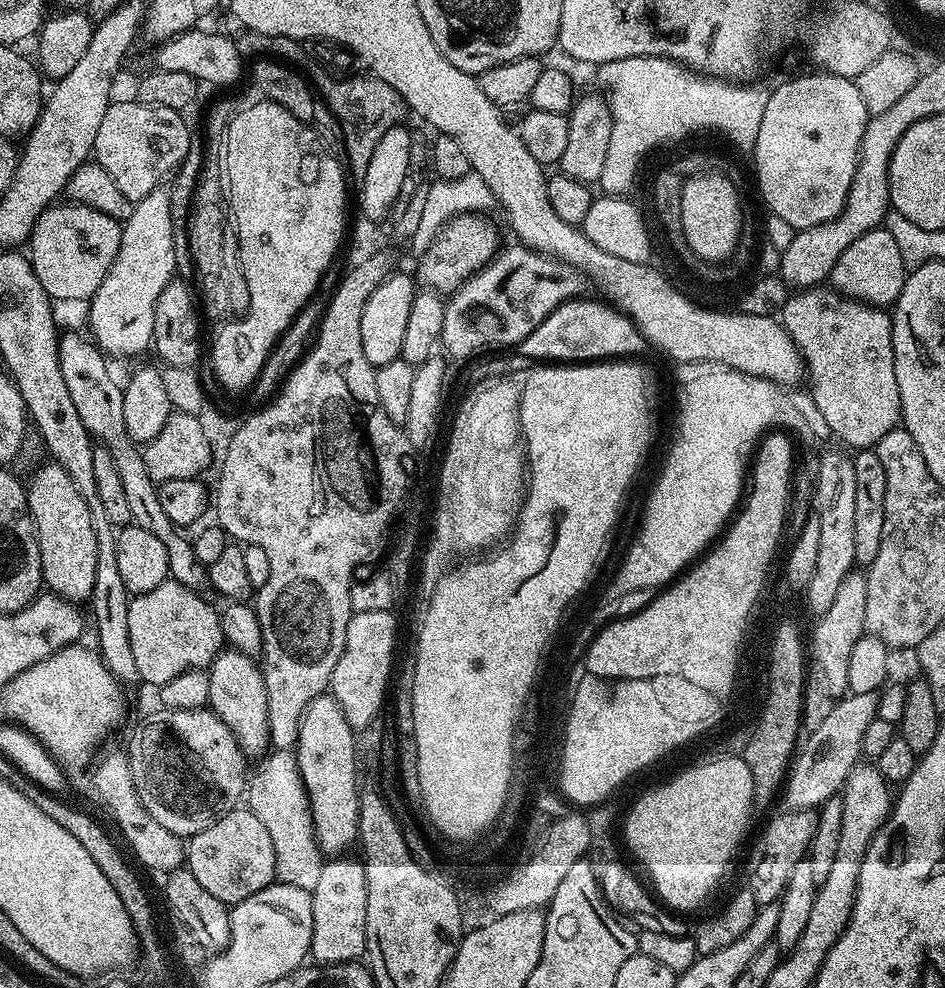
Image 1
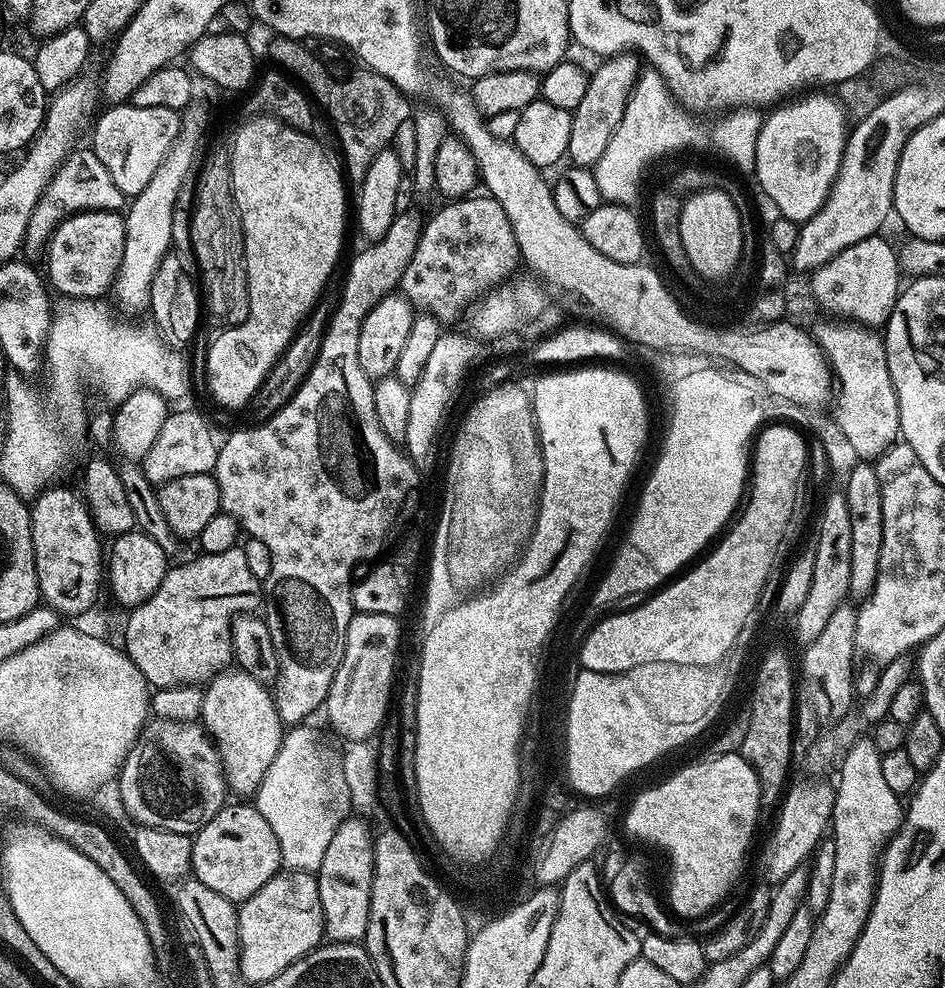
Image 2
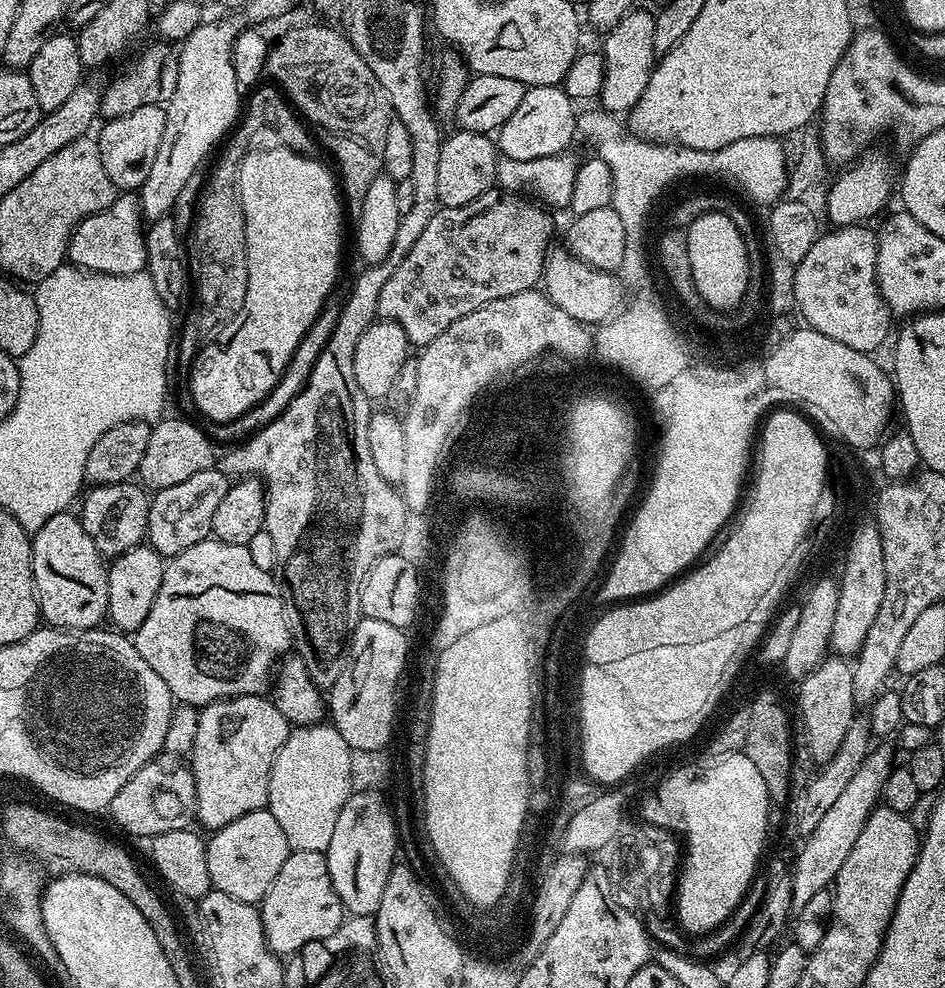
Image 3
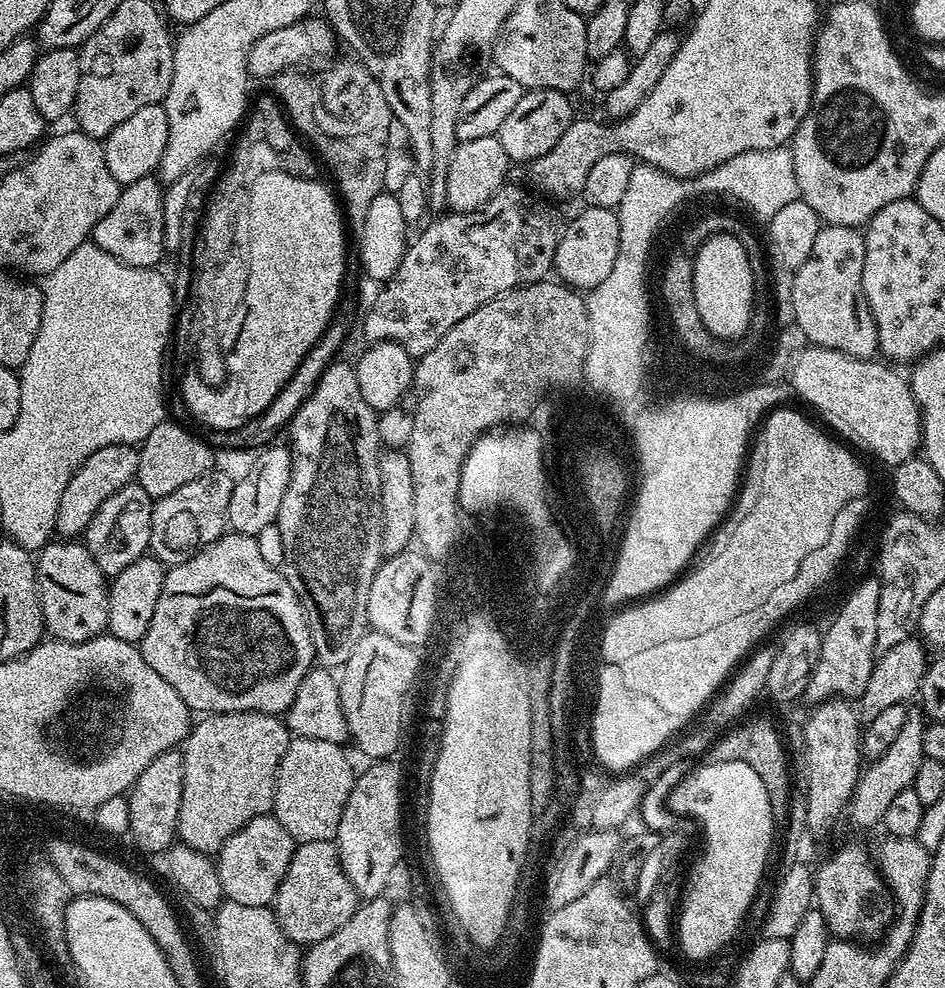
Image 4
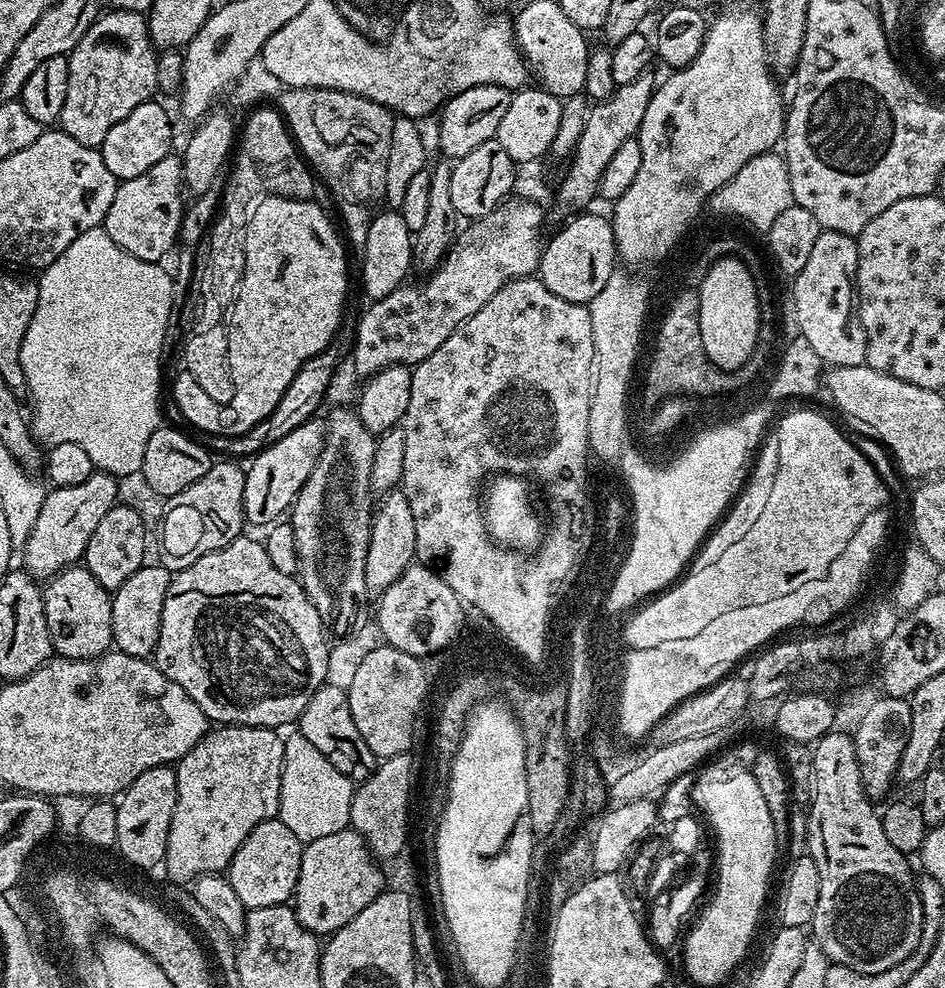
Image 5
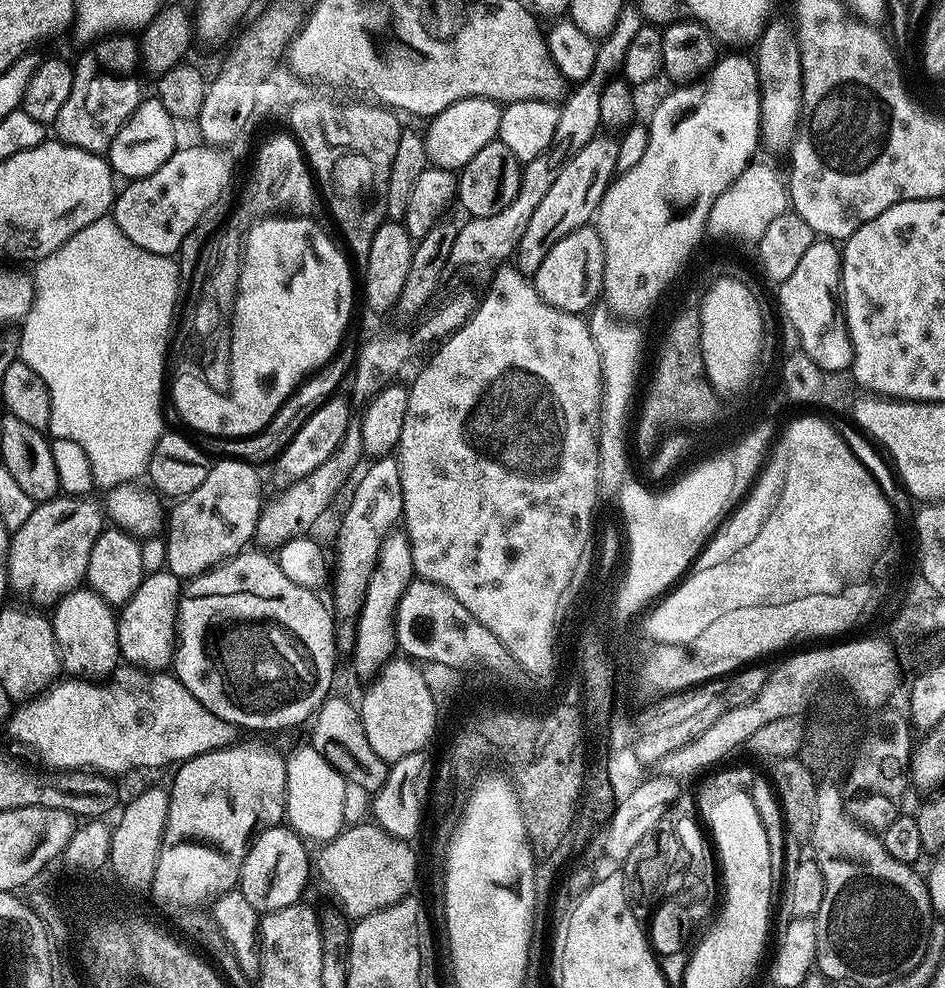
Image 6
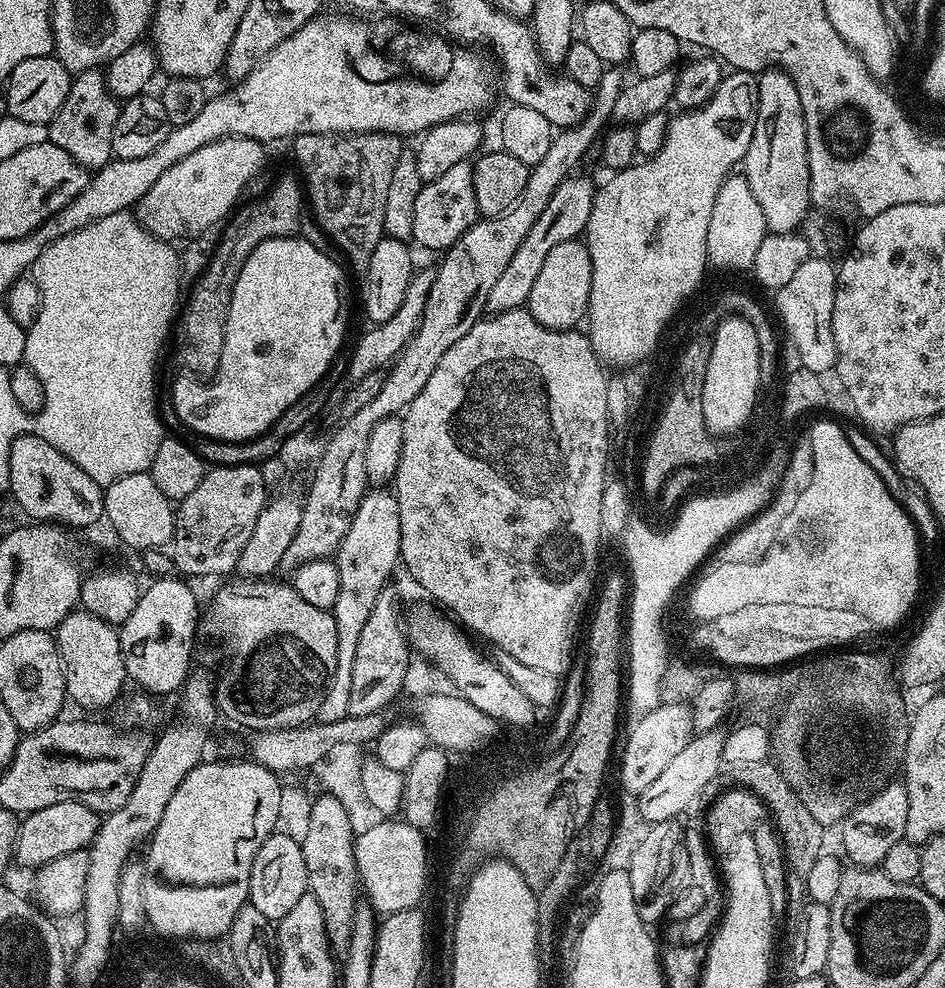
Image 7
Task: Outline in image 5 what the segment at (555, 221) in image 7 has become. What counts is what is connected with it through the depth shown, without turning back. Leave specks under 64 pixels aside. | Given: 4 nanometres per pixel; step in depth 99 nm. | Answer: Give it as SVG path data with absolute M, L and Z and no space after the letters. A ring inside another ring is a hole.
M647 71L634 78L634 82L617 84L615 90L605 100L593 103L587 109L584 129L566 166L568 173L561 178L560 189L557 192L555 189L554 192L554 200L556 196L557 202L568 211L568 214L587 209L591 205L588 203L594 198L597 199L602 170L606 170L606 162L614 158L615 152L622 147L622 142L633 139L639 133L642 118L646 118L646 106L650 106L650 98L658 87L658 80L652 75L651 71Z

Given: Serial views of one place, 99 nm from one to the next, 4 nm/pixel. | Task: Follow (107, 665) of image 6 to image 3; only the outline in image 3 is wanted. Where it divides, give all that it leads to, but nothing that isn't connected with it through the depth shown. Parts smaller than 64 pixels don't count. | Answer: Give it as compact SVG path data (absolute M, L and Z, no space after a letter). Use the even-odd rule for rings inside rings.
M65 510L54 514L46 522L46 526L42 526L32 536L32 581L36 587L36 601L40 603L40 615L45 625L53 628L66 628L69 630L83 630L86 628L97 627L108 614L108 570L106 567L105 557L100 555L98 546L94 546L94 538L90 538L90 534L86 534L86 530L82 526L79 515L73 514L71 511Z

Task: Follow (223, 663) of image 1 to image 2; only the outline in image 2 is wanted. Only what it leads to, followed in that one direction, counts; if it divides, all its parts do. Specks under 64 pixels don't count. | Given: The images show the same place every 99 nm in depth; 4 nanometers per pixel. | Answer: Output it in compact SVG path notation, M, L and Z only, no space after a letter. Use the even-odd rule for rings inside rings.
M235 671L222 672L203 689L200 720L215 745L227 791L237 792L240 798L252 798L282 746L286 725L280 721L273 693L248 672Z

